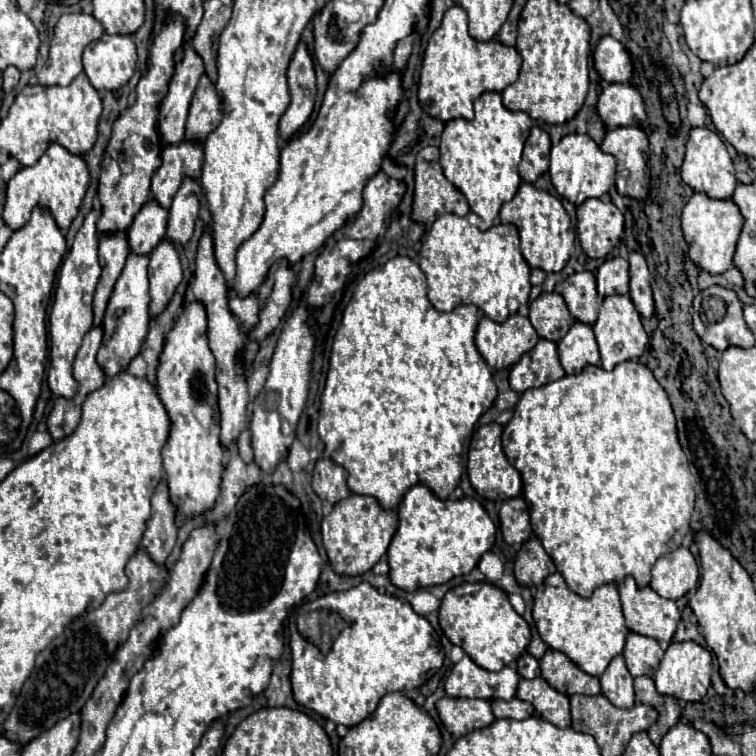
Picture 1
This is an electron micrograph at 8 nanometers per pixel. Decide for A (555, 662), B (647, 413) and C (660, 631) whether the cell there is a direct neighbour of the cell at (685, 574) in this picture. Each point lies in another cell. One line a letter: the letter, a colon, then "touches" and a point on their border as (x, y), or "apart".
A: apart
B: touches (660, 557)
C: touches (660, 595)

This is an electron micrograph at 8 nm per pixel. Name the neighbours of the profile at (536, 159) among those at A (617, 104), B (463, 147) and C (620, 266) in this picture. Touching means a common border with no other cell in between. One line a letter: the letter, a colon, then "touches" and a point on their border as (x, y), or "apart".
A: apart
B: touches (522, 153)
C: apart

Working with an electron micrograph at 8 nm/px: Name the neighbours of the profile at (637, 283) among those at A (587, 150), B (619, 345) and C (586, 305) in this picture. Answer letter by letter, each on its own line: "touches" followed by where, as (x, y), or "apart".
A: apart
B: touches (635, 307)
C: apart

